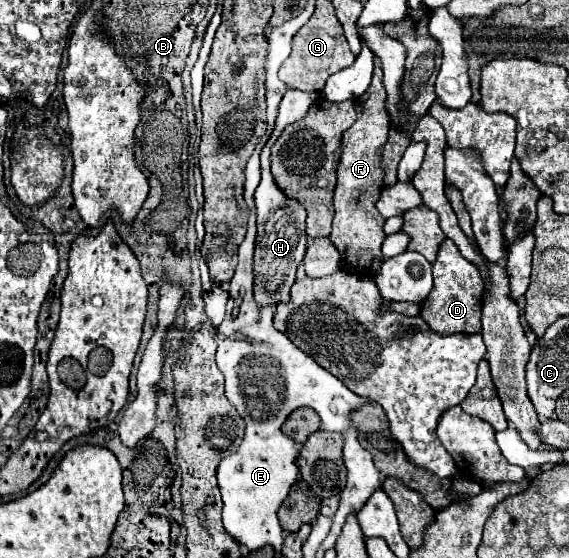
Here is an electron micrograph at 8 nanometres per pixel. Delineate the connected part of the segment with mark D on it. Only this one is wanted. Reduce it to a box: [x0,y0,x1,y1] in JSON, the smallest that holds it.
[421,239,483,333]

